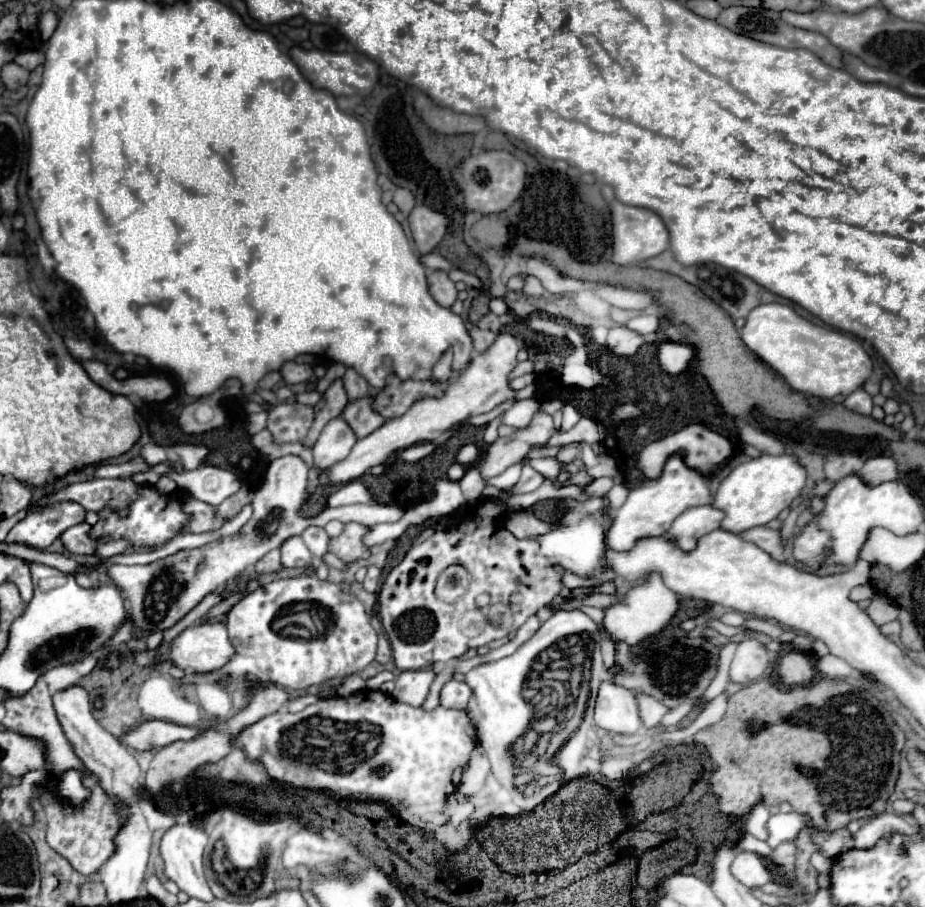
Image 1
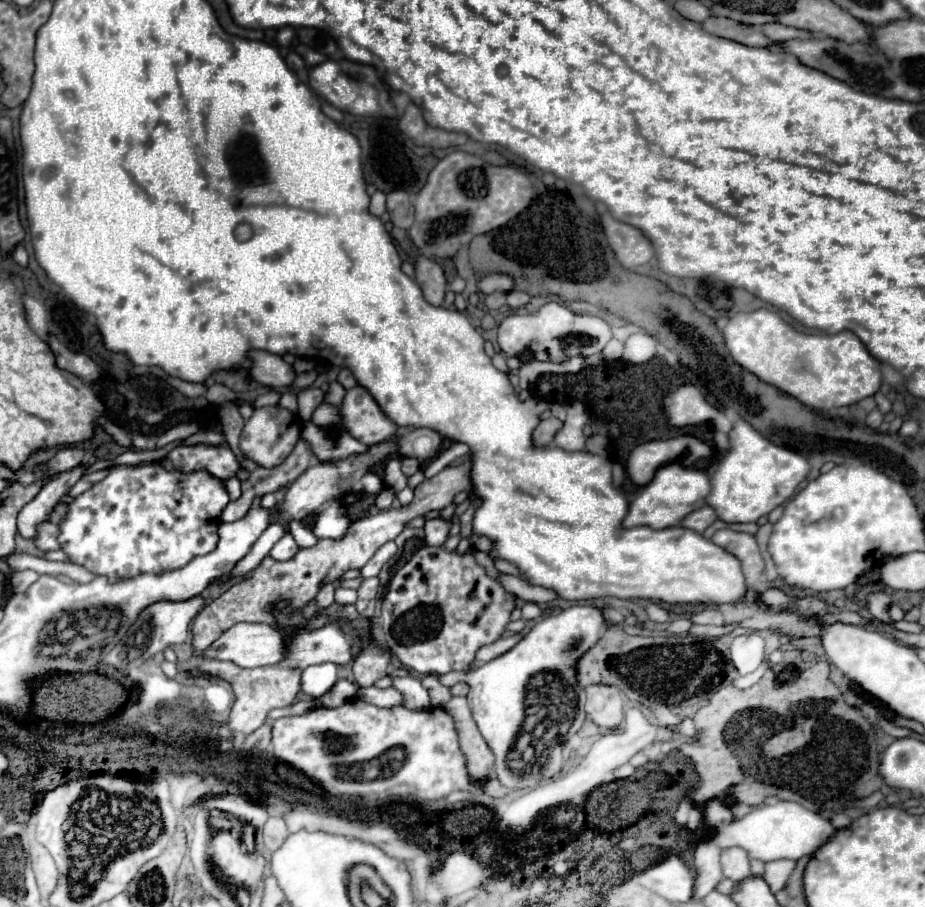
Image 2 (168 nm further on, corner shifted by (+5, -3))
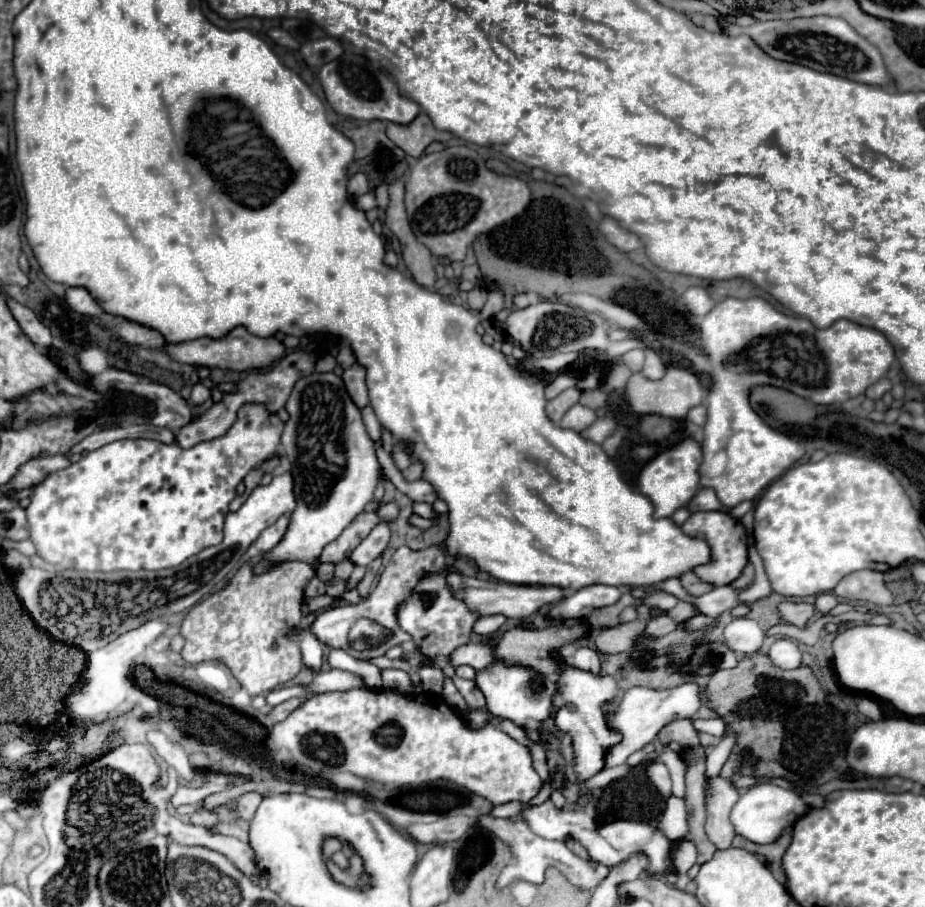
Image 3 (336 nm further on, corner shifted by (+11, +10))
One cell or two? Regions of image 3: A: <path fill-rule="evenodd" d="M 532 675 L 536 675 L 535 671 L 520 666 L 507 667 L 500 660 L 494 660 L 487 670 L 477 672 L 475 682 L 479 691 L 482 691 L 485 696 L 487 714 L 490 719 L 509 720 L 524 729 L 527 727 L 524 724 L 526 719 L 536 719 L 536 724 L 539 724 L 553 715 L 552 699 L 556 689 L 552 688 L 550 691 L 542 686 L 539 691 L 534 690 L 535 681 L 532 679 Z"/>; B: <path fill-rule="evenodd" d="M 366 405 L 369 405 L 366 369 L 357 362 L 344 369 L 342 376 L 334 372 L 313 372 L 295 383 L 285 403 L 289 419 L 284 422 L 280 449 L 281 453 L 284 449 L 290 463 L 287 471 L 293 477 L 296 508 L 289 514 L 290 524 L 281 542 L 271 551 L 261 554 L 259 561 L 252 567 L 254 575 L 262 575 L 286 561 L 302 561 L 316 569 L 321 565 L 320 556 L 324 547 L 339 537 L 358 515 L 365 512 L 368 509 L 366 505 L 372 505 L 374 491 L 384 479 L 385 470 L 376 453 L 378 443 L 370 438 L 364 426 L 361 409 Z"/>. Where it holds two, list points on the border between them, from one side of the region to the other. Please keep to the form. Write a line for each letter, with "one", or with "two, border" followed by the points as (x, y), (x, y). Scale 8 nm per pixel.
A: one
B: two, border (341, 376), (351, 400), (360, 409)

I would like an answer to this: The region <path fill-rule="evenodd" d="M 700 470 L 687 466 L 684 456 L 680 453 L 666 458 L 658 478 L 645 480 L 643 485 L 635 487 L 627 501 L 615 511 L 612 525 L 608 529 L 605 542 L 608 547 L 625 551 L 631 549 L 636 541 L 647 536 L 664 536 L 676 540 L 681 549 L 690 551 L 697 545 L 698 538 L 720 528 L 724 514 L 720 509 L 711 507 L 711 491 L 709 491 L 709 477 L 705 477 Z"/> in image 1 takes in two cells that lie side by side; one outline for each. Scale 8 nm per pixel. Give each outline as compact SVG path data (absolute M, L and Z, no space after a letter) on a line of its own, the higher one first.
M680 453L672 454L666 458L665 466L662 466L658 478L645 480L643 485L635 487L627 501L615 511L612 516L612 525L608 529L605 542L608 547L625 551L631 549L636 541L647 536L665 536L673 521L684 513L686 509L709 505L711 503L711 491L709 491L709 477L705 477L700 470L687 466L684 456Z
M711 505L692 507L673 521L664 537L676 540L681 549L690 551L697 545L698 538L720 528L723 519L721 510Z

